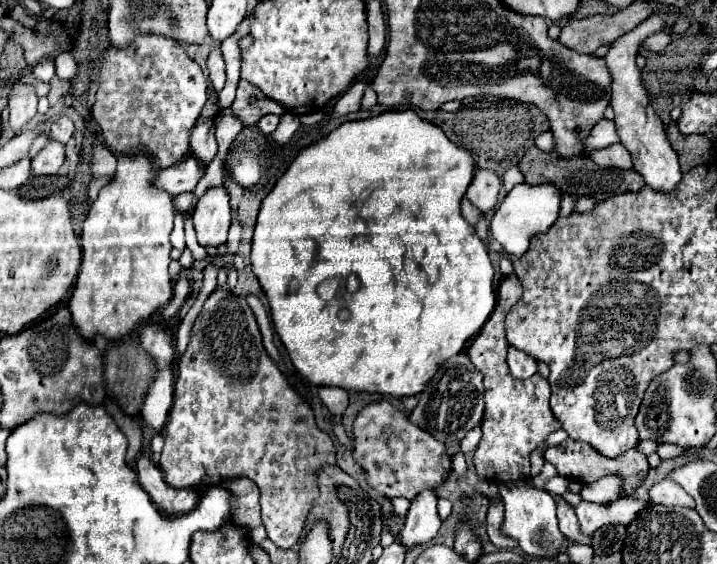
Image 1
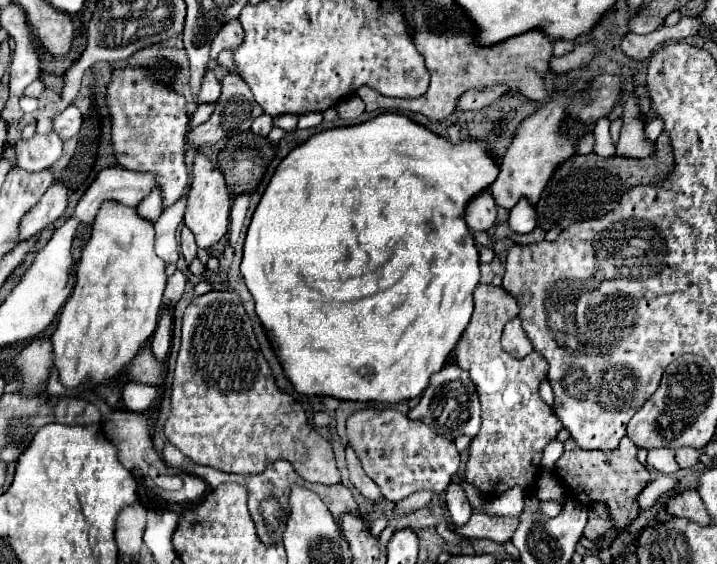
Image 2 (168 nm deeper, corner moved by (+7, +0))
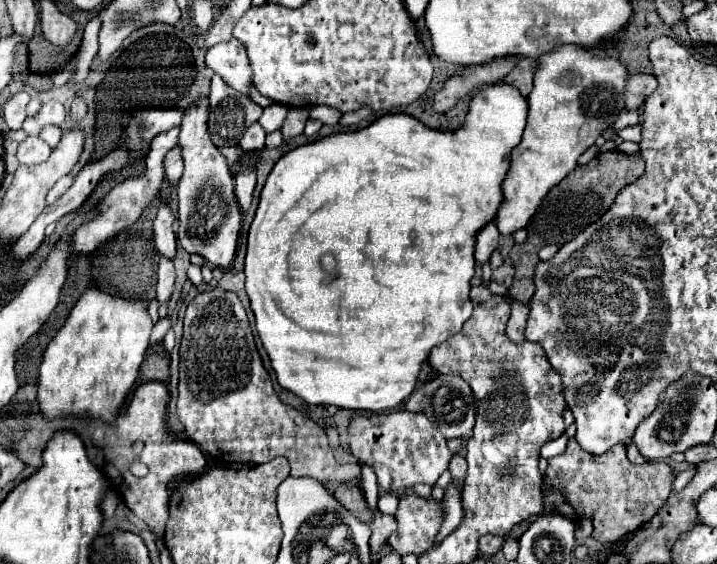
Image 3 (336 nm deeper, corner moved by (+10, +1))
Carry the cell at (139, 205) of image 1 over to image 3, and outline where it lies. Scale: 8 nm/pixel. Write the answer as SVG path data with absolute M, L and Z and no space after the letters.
M89 285L79 295L63 327L57 331L57 335L47 345L41 367L39 367L37 401L39 401L39 409L47 417L91 413L93 417L101 417L105 421L115 419L119 405L123 403L123 399L127 397L129 389L133 387L137 379L139 365L149 347L153 321L151 321L151 315L145 303L147 301L143 297L141 301L125 301L125 297L117 297L113 293L107 293L105 289L97 289L97 285Z

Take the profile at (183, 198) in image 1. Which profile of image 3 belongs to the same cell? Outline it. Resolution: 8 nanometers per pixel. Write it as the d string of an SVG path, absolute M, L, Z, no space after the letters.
M173 127L173 129L165 131L165 133L159 133L151 141L151 151L145 157L145 163L147 163L145 173L139 175L139 177L133 177L133 179L125 179L125 181L117 183L111 189L111 193L101 203L101 215L95 217L91 223L79 227L77 233L73 235L73 255L95 251L99 245L105 245L105 241L109 241L111 237L121 233L121 229L127 229L129 225L133 225L141 217L143 209L153 201L153 197L157 197L157 193L159 193L161 185L163 185L163 179L165 179L165 169L163 169L165 155L177 145L179 131L181 131L181 127Z

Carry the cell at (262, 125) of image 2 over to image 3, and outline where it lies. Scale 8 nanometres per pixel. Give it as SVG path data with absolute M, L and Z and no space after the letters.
M253 123L253 125L245 131L243 139L239 141L239 149L241 149L241 151L263 149L263 145L265 145L265 129L263 129L259 123Z

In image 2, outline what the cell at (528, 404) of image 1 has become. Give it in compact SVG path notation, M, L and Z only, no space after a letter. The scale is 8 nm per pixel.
M478 284L474 290L474 304L476 310L472 320L452 350L454 362L470 374L482 404L482 426L472 438L464 480L484 498L498 498L514 486L520 486L526 494L532 494L540 474L542 450L548 442L556 440L558 432L562 430L562 422L552 414L548 404L538 394L540 382L548 376L548 362L536 350L524 360L512 358L502 350L500 336L504 324L516 318L520 312L516 298L504 292L504 288Z

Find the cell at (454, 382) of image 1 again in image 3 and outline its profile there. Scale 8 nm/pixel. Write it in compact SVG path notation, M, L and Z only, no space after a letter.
M437 375L437 377L433 377L429 383L425 383L419 389L415 389L415 393L405 403L405 409L413 411L413 413L425 413L433 421L433 425L437 425L437 429L447 439L463 437L475 425L475 399L473 399L473 391L467 385L467 381L463 381L457 375Z

